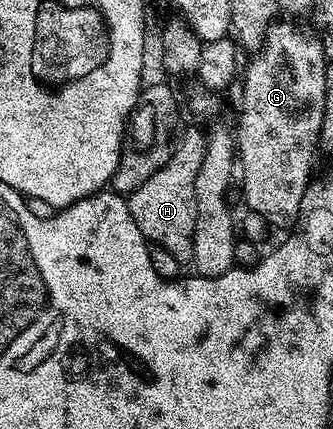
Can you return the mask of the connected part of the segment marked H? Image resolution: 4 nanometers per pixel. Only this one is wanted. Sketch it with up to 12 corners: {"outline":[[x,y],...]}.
{"outline":[[205,129],[128,194],[147,243],[192,259]]}

